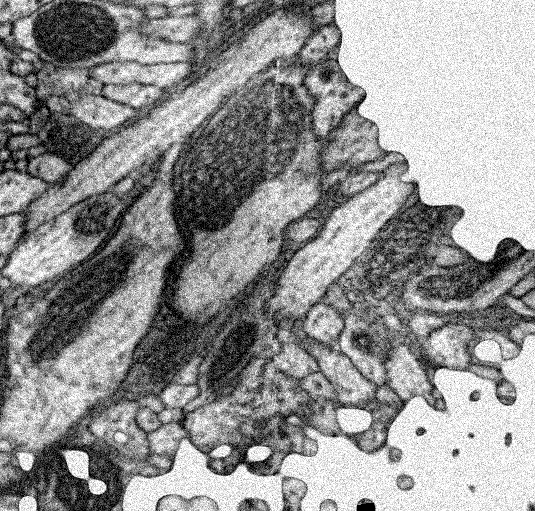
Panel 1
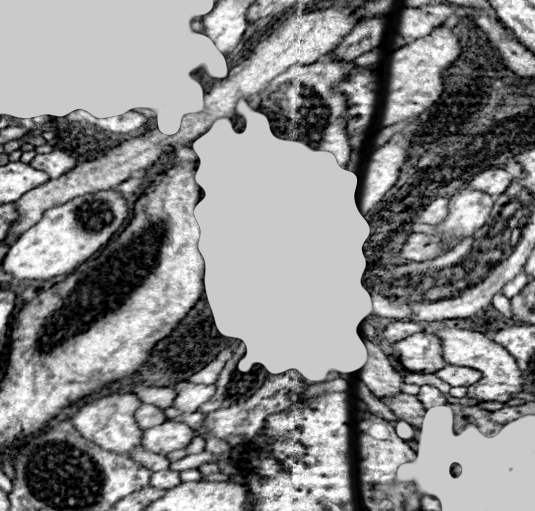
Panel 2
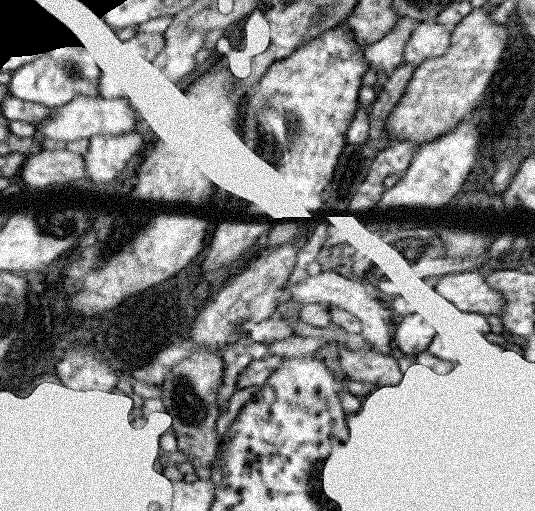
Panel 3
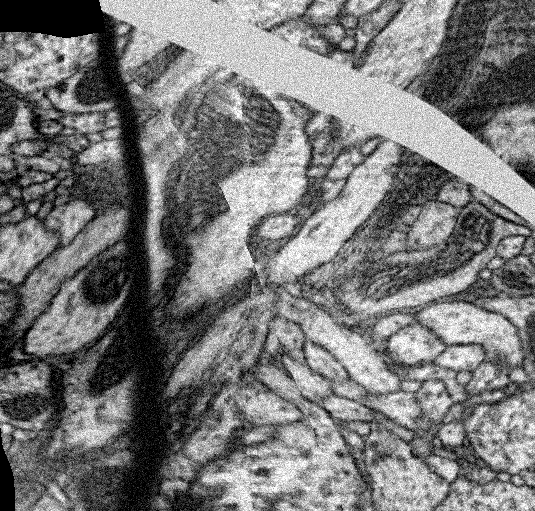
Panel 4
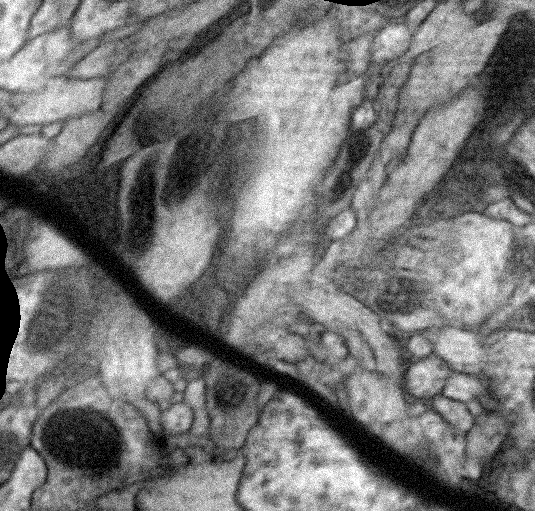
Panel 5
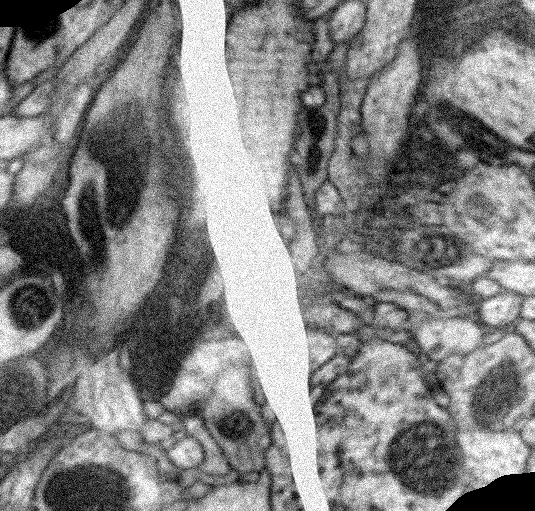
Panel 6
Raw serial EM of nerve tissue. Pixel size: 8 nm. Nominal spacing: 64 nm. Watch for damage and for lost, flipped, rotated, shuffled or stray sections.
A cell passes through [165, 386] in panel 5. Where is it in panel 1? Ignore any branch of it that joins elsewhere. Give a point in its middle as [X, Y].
[149, 422]

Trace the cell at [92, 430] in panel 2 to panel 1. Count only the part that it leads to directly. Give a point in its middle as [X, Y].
[116, 426]

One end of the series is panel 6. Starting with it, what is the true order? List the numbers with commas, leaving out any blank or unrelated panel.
6, 5, 3, 4, 2, 1

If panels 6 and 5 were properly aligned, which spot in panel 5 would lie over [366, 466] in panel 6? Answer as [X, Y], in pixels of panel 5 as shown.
[328, 455]

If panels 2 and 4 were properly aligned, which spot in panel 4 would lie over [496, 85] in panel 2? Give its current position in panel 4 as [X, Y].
[490, 21]

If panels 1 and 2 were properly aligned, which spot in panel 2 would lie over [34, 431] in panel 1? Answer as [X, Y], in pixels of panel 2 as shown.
[15, 426]

